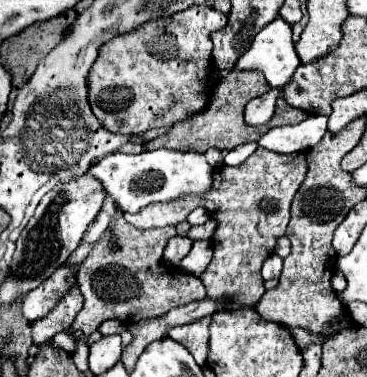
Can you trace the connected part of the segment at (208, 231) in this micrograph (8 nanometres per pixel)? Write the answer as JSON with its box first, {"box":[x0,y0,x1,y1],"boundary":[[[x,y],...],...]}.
{"box":[188,217,218,241],"boundary":[[[210,217],[204,225],[198,225],[198,227],[190,227],[190,231],[188,231],[188,237],[192,239],[192,241],[196,241],[196,239],[204,239],[204,241],[210,241],[212,239],[212,235],[214,235],[214,231],[216,231],[216,227],[218,227],[218,223]]]}

